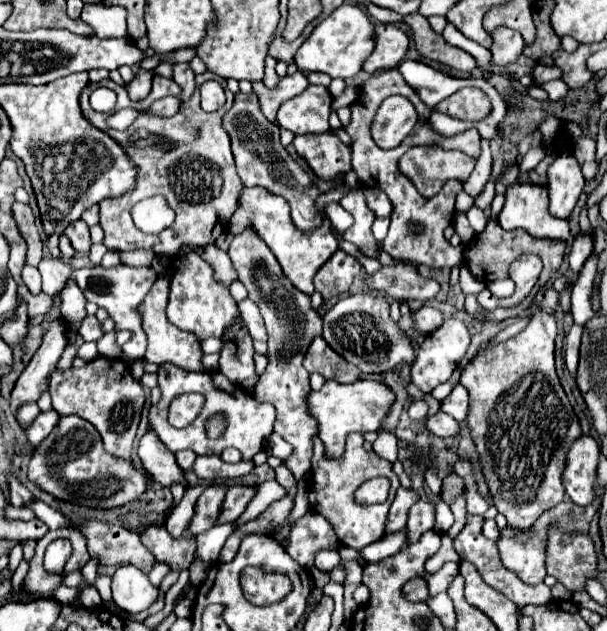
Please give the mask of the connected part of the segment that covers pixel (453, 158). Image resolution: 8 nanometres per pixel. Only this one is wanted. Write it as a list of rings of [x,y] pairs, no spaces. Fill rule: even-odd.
[[[409,149],[399,161],[399,171],[423,197],[437,195],[449,179],[465,183],[473,167],[473,157],[467,157],[461,151],[443,149]]]

